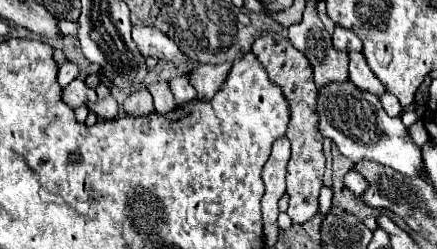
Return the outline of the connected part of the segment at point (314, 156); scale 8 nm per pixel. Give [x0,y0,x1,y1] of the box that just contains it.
[252,32,324,224]

